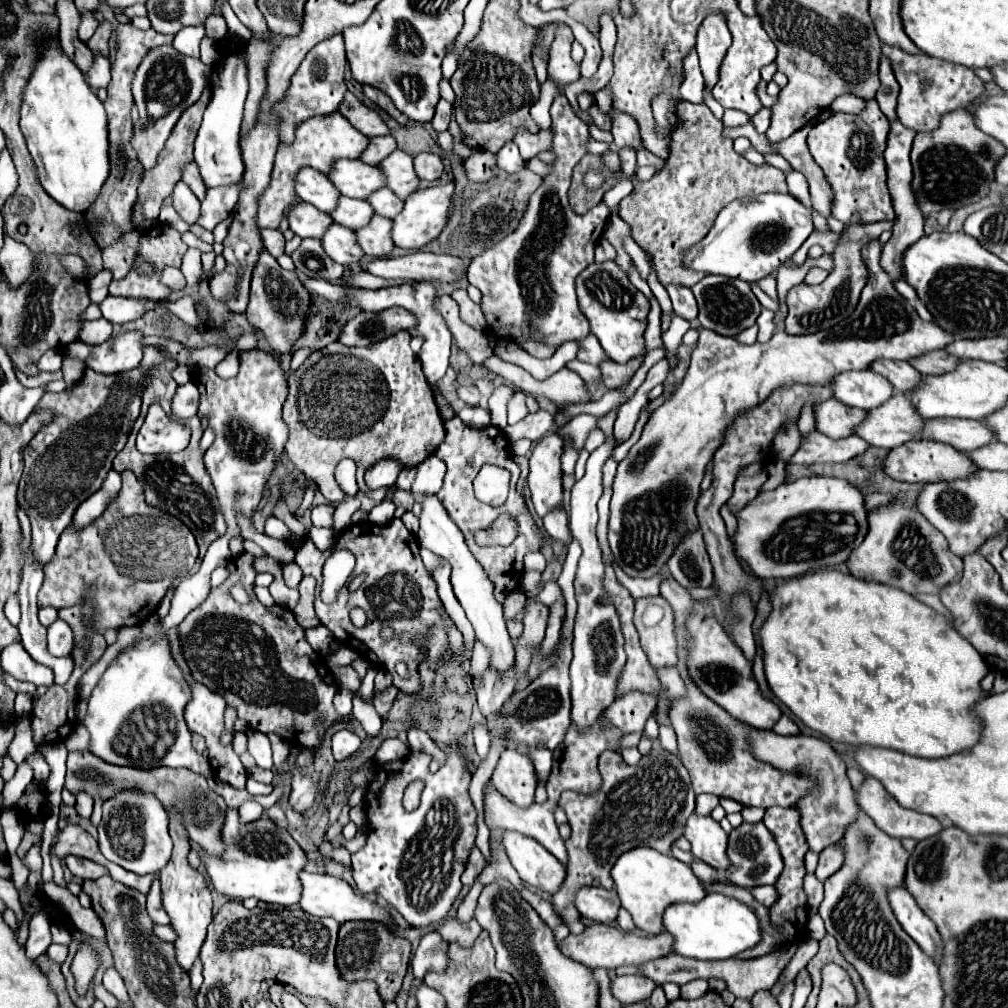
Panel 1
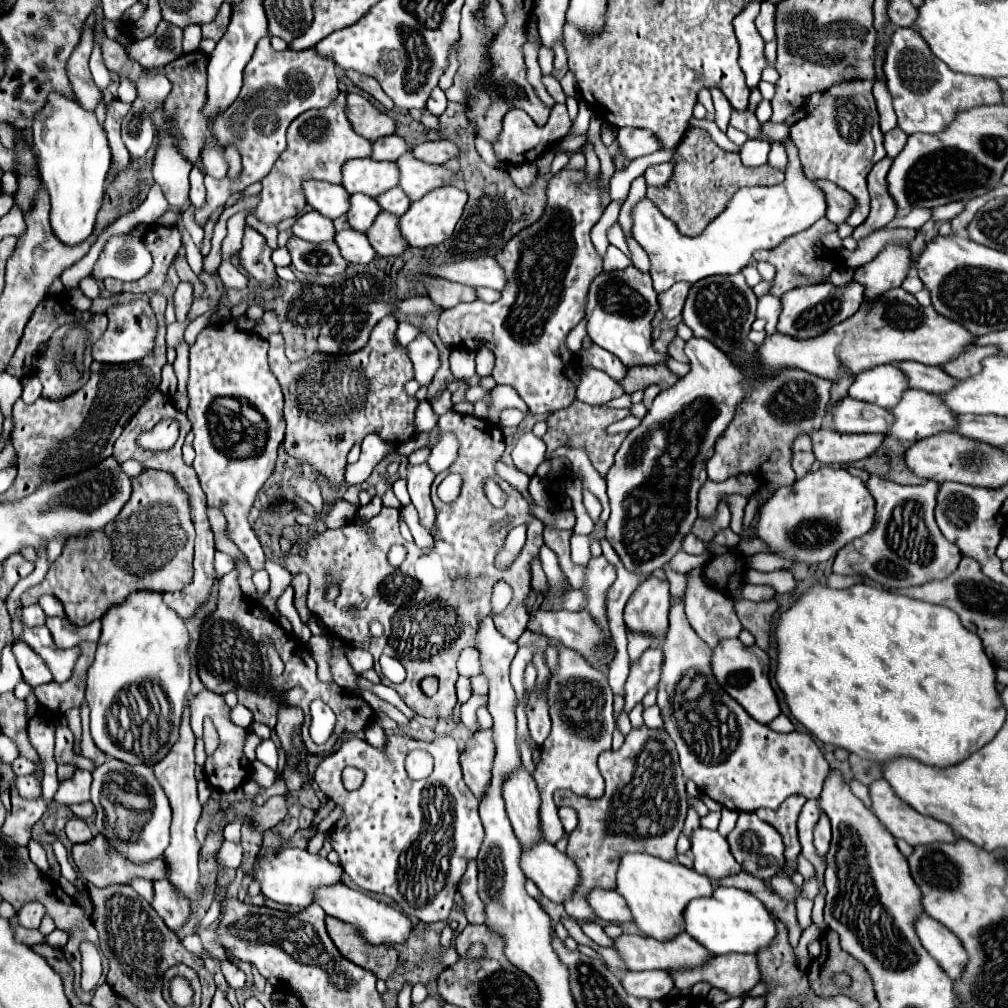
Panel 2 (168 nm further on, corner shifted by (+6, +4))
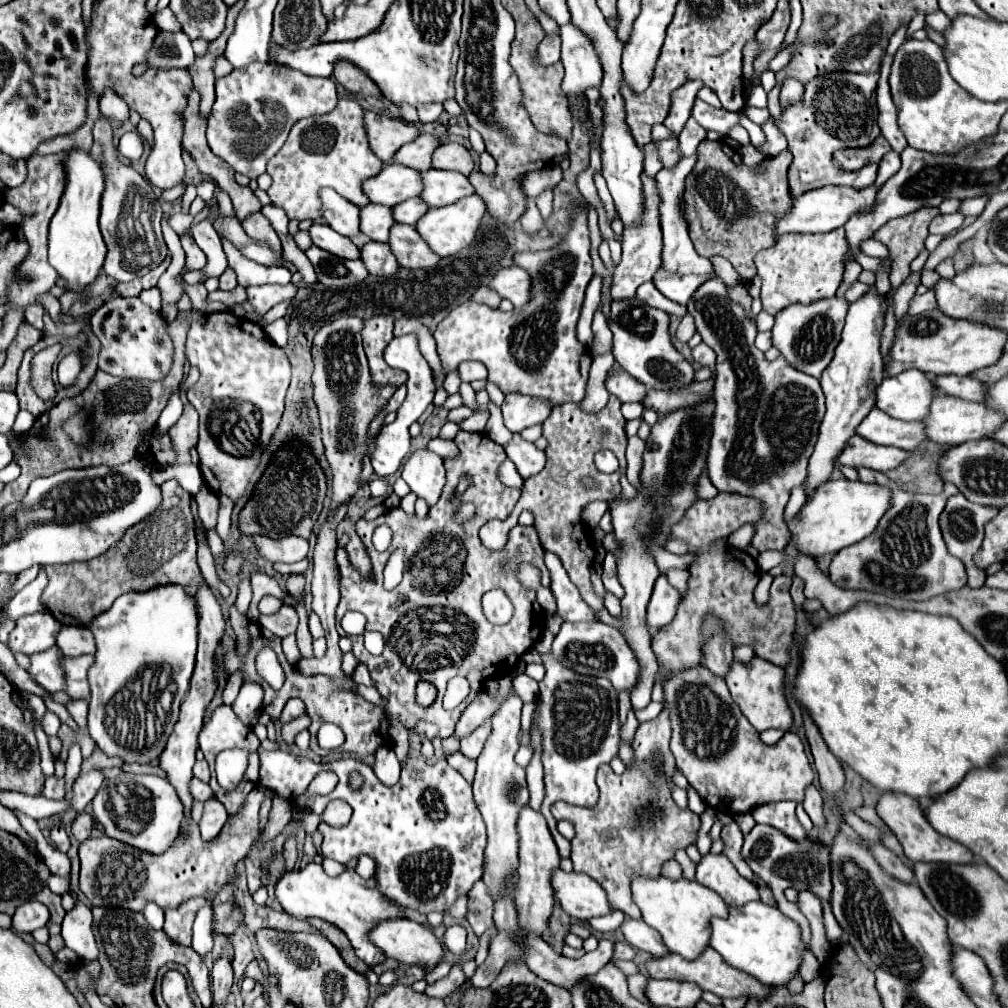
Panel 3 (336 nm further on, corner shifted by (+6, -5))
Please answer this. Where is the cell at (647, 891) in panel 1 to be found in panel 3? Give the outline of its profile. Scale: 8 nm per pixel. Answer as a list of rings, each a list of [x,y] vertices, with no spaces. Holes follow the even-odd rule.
[[[634,877],[632,895],[642,911],[642,919],[662,935],[666,947],[672,953],[678,953],[688,961],[700,957],[700,953],[704,953],[704,949],[708,947],[710,919],[728,917],[728,905],[724,903],[724,899],[712,893],[708,887],[700,885],[698,881],[688,881],[688,879],[670,881],[666,877],[658,879]]]

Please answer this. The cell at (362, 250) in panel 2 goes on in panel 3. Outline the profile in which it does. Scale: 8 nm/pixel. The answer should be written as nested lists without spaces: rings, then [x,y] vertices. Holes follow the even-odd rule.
[[[370,241],[362,247],[360,253],[362,253],[362,261],[366,263],[366,269],[370,271],[370,275],[392,277],[400,269],[400,265],[398,265],[398,261],[396,261],[388,243]]]

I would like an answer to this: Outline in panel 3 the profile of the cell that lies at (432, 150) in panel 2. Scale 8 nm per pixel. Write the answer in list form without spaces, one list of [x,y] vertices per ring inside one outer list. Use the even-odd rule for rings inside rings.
[[[444,143],[434,151],[432,167],[434,169],[460,171],[464,175],[470,175],[472,169],[474,169],[474,161],[472,161],[470,151],[464,145],[460,145],[460,143]]]

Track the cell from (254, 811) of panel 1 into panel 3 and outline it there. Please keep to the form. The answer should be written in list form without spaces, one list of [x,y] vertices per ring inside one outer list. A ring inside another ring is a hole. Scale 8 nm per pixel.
[[[202,907],[194,921],[194,939],[190,945],[200,957],[208,955],[214,947],[214,933],[212,933],[212,911],[210,907]]]

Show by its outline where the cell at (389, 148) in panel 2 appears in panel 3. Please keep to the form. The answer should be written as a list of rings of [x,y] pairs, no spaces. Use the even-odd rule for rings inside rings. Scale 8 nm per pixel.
[[[422,133],[416,141],[404,145],[394,157],[392,163],[402,163],[408,167],[414,167],[418,171],[424,169],[432,169],[432,153],[434,149],[440,145],[438,137],[430,135],[430,133]]]

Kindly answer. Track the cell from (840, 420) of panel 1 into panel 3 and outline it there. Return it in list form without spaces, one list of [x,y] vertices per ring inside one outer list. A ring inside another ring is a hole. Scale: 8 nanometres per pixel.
[[[872,409],[858,425],[856,433],[876,445],[892,445],[898,449],[918,449],[928,437],[924,437],[924,423],[906,423],[880,409]]]

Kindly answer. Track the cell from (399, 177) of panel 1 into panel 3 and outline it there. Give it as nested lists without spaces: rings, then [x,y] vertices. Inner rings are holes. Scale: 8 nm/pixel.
[[[430,169],[430,171],[422,173],[422,181],[424,181],[424,191],[420,197],[430,207],[452,205],[452,203],[476,193],[472,189],[472,183],[468,181],[468,177],[462,173],[456,173],[456,171]]]

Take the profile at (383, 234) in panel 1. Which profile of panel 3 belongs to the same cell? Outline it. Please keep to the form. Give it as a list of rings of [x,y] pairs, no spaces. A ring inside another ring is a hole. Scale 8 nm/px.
[[[394,225],[388,245],[392,247],[392,253],[396,255],[400,267],[406,269],[428,269],[442,259],[440,255],[432,253],[428,243],[420,237],[420,233],[416,233],[414,225]]]

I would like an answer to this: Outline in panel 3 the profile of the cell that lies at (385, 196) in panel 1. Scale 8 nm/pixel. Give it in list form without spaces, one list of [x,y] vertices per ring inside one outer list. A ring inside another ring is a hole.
[[[412,197],[412,199],[396,205],[392,211],[394,211],[394,219],[396,219],[398,223],[416,225],[416,221],[428,211],[428,205],[426,205],[420,197]]]

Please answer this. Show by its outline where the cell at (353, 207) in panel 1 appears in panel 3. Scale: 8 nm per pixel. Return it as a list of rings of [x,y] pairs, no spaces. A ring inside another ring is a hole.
[[[366,205],[360,209],[360,229],[374,241],[388,241],[388,231],[396,225],[392,209],[384,205]]]

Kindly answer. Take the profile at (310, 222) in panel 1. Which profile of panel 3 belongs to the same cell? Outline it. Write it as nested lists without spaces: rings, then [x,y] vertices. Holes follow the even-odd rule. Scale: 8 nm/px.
[[[314,223],[310,227],[310,235],[312,235],[312,243],[318,245],[320,249],[336,255],[336,257],[344,257],[344,259],[360,259],[360,249],[344,235],[336,233],[330,225],[318,225]]]

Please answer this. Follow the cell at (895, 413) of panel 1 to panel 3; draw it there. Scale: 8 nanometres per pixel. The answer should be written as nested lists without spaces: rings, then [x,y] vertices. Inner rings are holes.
[[[938,395],[932,401],[930,415],[924,417],[924,423],[926,423],[926,435],[930,441],[960,445],[960,443],[966,443],[970,439],[990,437],[996,427],[1004,425],[1004,417],[1000,417],[1000,413],[992,413],[992,409],[984,409],[984,403],[960,401],[958,397]]]

